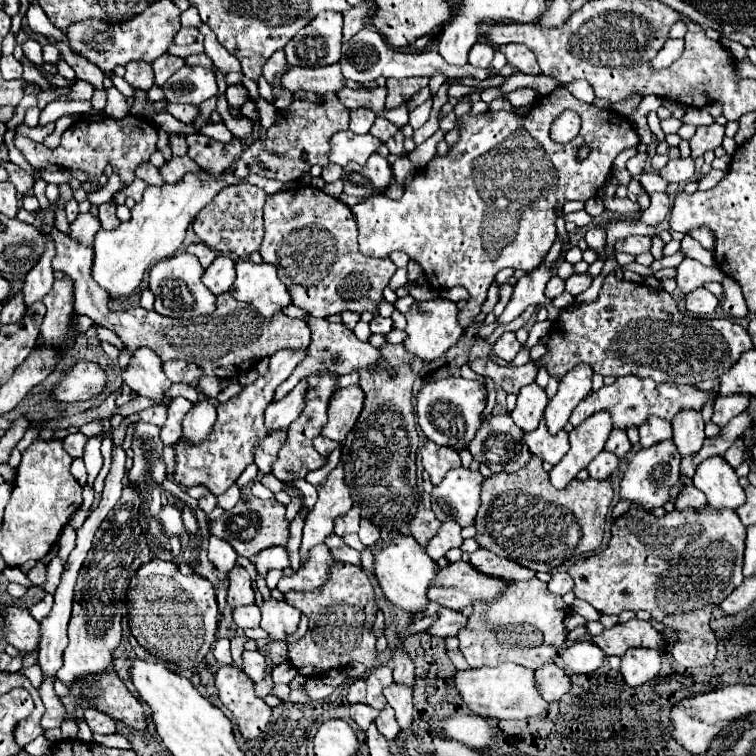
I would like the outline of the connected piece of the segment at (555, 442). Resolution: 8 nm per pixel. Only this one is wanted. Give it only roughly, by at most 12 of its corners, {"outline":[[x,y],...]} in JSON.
{"outline":[[544,419],[524,433],[530,453],[556,465],[568,451],[568,433],[550,435]]}

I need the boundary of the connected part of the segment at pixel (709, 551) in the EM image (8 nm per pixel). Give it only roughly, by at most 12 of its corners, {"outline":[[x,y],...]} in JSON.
{"outline":[[634,505],[576,561],[598,613],[646,609],[710,665],[710,615],[744,579],[732,509]]}

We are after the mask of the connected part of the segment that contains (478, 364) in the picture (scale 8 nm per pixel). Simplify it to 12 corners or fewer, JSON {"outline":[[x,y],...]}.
{"outline":[[490,357],[470,369],[500,383],[506,393],[518,393],[536,379],[536,365],[498,365]]}

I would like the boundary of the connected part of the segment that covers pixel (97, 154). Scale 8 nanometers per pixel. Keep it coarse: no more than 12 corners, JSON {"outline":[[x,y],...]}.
{"outline":[[134,115],[80,119],[48,149],[14,147],[36,169],[58,165],[94,179],[112,165],[128,185],[156,151],[156,127]]}

